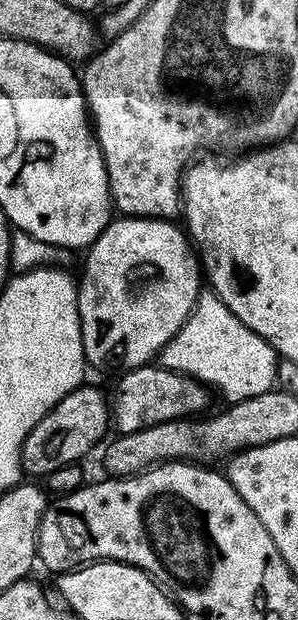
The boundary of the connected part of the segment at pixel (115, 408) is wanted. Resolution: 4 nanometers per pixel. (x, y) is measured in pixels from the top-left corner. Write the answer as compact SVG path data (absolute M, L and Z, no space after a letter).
M149 365L124 371L121 376L116 383L116 392L110 395L110 419L119 434L145 431L148 427L162 425L171 419L196 417L209 410L209 388L191 375L170 371L159 365Z

